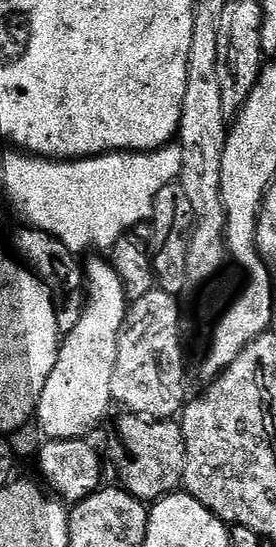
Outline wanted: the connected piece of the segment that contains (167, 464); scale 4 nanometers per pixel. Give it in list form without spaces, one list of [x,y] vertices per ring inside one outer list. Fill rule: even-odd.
[[[174,421],[130,422],[134,423],[123,429],[122,436],[111,441],[110,459],[118,470],[121,490],[133,499],[150,505],[179,490],[179,473],[182,469],[179,424]]]

